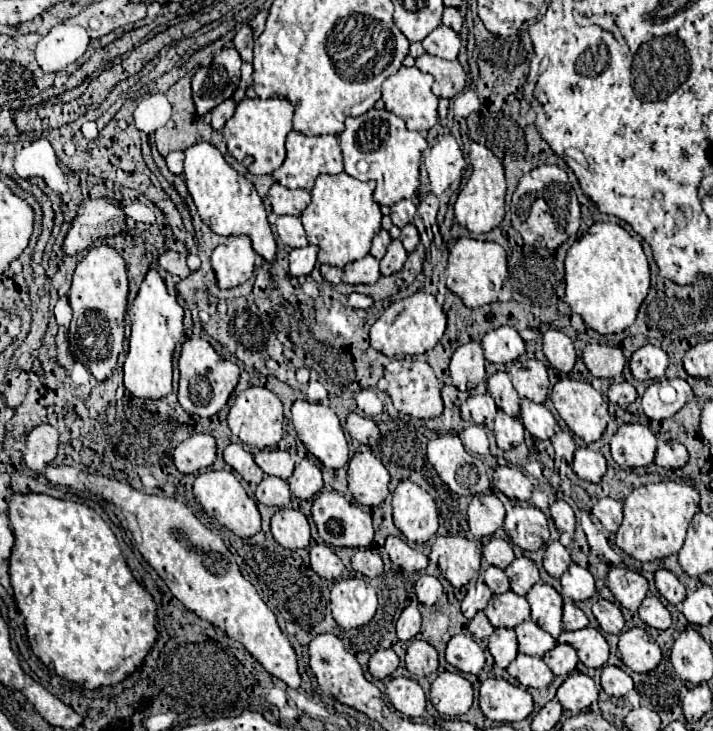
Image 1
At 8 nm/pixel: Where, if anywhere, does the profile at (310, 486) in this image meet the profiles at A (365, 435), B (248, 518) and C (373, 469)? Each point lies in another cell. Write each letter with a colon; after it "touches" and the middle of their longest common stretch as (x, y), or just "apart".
A: apart
B: apart
C: apart

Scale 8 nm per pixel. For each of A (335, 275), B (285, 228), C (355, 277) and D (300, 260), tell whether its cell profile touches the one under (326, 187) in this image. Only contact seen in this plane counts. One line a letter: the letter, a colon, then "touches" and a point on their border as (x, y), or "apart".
A: touches (332, 265)
B: touches (304, 230)
C: touches (356, 259)
D: touches (318, 250)

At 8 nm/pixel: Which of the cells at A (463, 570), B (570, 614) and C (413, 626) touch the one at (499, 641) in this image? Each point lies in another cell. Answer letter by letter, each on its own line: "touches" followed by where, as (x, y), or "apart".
A: apart
B: apart
C: apart

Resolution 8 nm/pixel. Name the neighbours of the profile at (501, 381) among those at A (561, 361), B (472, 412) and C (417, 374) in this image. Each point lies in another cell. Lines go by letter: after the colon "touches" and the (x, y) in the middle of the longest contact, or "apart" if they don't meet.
A: apart
B: touches (493, 400)
C: apart

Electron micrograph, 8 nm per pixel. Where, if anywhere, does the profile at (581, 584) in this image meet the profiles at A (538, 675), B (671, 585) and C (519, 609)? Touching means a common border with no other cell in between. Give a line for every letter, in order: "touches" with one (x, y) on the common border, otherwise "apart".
A: apart
B: apart
C: apart

